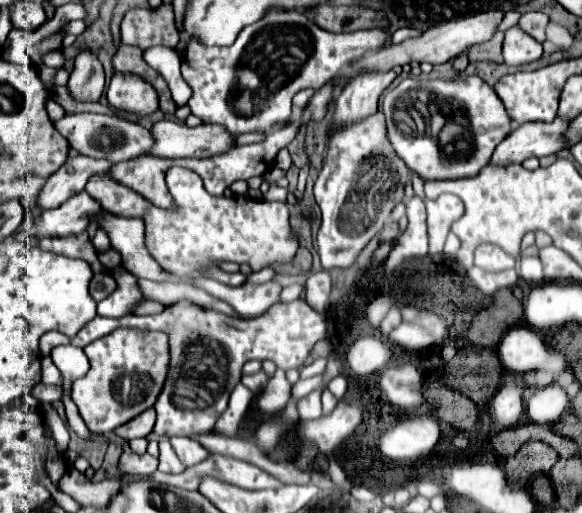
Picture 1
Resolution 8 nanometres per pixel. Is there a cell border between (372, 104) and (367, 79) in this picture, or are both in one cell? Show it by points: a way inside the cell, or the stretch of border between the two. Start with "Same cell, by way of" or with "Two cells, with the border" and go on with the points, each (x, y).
Same cell, by way of (372, 92)

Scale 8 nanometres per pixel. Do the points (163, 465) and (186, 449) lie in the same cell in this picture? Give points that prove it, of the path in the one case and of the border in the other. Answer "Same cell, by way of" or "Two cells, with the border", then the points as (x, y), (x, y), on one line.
Two cells, with the border (168, 438), (170, 444), (172, 445), (172, 448), (174, 449), (174, 452), (176, 452), (178, 458), (180, 458), (180, 460), (187, 467)

